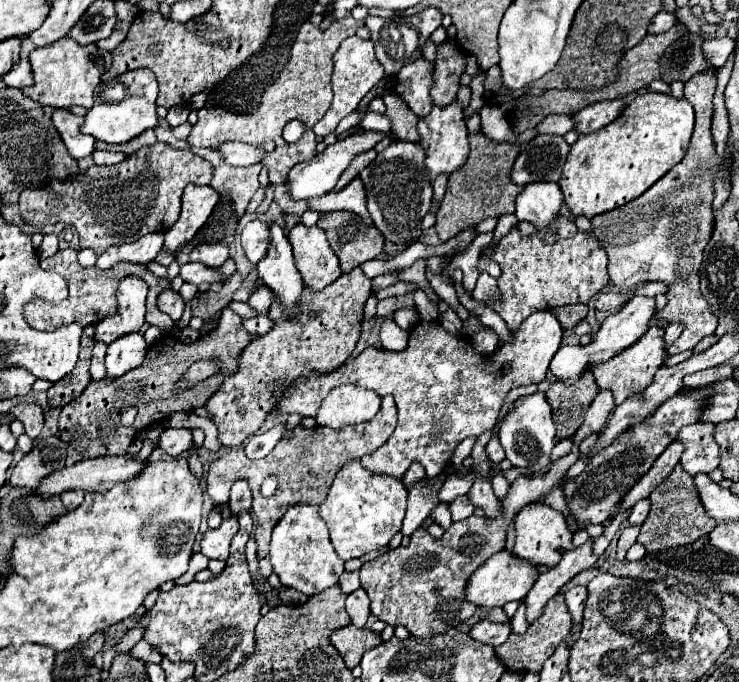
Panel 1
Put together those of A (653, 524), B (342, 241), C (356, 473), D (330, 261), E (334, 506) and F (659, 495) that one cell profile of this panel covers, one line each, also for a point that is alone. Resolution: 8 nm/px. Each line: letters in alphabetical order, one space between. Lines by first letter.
A F
B
C E
D

